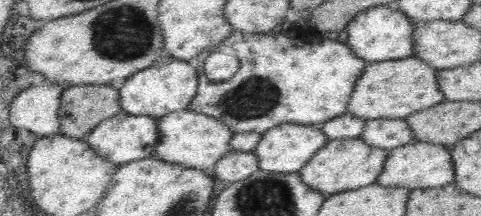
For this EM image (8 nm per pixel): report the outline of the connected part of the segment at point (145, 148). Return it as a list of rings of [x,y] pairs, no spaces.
[[[122,110],[116,116],[103,120],[85,138],[100,155],[119,165],[133,162],[138,158],[152,157],[160,142],[159,117],[150,114],[130,114]]]

